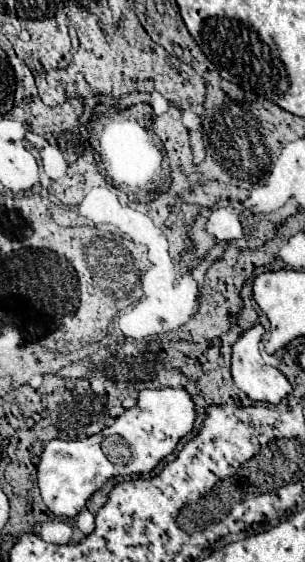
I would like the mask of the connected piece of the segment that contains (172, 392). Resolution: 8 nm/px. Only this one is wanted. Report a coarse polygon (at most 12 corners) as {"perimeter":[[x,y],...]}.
{"perimeter":[[143,389],[37,465],[51,513],[75,517],[111,477],[151,471],[195,421],[185,389]]}

